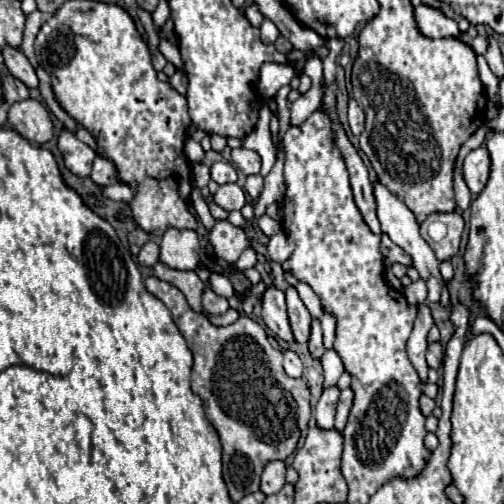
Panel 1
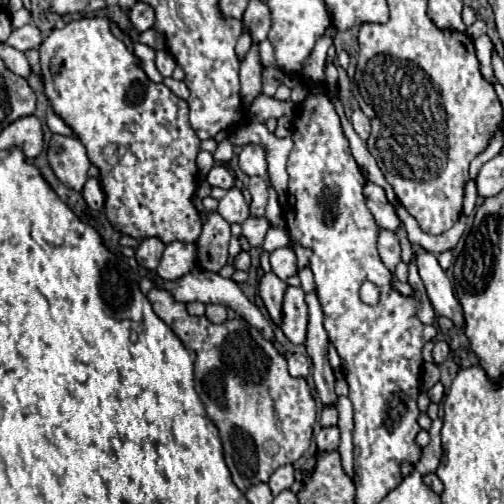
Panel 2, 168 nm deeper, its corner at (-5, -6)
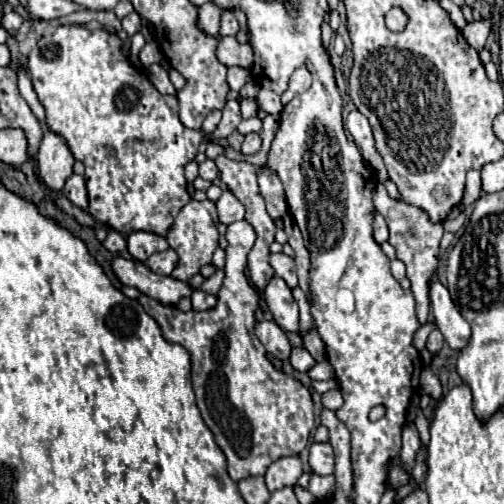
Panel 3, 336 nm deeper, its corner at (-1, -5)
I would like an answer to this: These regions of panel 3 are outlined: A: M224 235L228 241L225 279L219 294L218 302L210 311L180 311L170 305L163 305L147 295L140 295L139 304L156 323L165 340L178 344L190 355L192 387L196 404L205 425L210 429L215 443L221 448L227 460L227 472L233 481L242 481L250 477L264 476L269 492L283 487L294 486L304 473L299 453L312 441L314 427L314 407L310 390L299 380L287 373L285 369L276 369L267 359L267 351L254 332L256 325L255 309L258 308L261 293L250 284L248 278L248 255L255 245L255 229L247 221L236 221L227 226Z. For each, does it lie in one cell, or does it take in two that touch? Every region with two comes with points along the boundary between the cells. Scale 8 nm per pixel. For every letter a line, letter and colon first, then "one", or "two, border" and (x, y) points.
A: two, border (297, 457), (283, 456), (277, 458), (266, 469), (264, 475)

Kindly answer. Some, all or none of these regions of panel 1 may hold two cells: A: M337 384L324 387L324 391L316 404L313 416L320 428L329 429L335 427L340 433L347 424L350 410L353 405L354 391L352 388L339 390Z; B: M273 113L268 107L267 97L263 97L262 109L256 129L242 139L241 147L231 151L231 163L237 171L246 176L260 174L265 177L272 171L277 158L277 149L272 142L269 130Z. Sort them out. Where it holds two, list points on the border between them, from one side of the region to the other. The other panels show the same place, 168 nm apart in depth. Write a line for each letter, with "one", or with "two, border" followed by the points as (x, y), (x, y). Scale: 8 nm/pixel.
A: two, border (341, 391), (338, 394), (338, 401), (334, 412), (334, 426)
B: two, border (241, 147), (252, 149), (259, 156), (259, 173)

